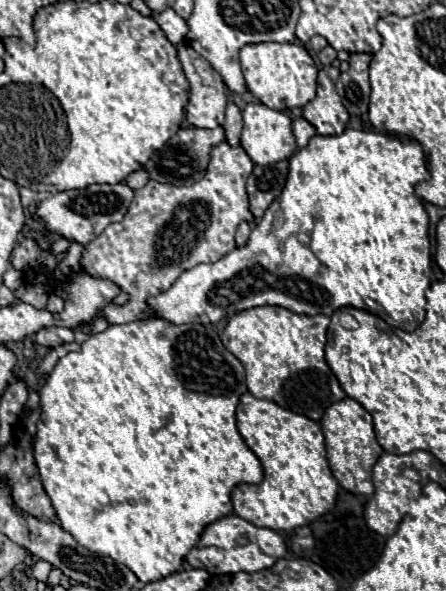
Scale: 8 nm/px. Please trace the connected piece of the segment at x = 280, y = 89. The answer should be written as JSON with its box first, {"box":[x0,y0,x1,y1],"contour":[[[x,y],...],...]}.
{"box":[240,44,318,110],"contour":[[[248,44],[240,50],[240,64],[248,90],[272,110],[302,108],[316,96],[318,68],[302,44]]]}

